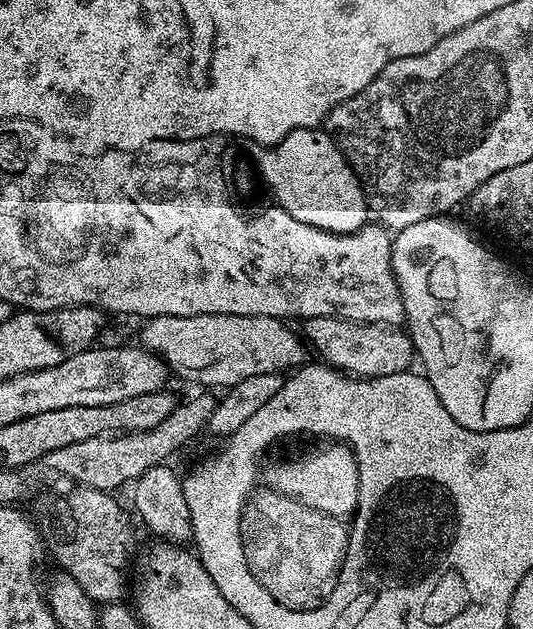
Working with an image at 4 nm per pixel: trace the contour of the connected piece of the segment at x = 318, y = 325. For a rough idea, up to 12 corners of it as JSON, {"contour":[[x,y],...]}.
{"contour":[[338,316],[304,321],[324,363],[370,380],[408,372],[413,339],[397,326]]}

